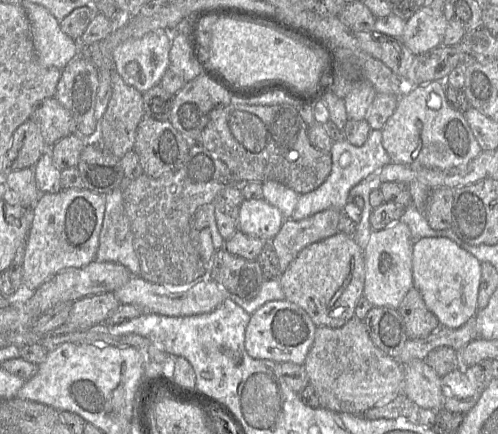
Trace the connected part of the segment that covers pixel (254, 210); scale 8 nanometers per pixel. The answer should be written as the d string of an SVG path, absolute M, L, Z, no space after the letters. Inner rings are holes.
M244 199L237 217L239 231L271 241L279 232L285 218L279 209L262 199Z

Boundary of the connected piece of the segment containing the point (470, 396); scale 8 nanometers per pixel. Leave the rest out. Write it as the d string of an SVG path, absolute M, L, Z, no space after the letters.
M458 368L441 377L445 410L466 414L480 398L482 391L470 382L464 369Z

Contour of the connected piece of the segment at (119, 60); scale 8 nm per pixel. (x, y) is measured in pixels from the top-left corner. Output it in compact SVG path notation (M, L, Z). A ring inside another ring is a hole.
M154 31L138 39L128 39L113 50L111 55L113 67L126 84L143 93L158 85L169 68L170 47L171 33L166 31Z

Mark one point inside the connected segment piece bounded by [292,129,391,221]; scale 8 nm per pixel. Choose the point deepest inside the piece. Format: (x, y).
(351, 164)

